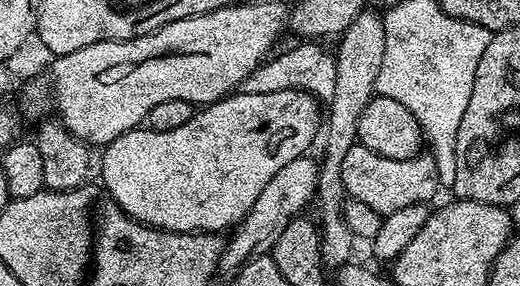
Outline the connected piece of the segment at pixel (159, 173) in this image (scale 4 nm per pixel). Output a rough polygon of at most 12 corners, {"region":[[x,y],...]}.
{"region":[[306,90],[209,102],[103,147],[131,218],[231,231],[309,153]]}

